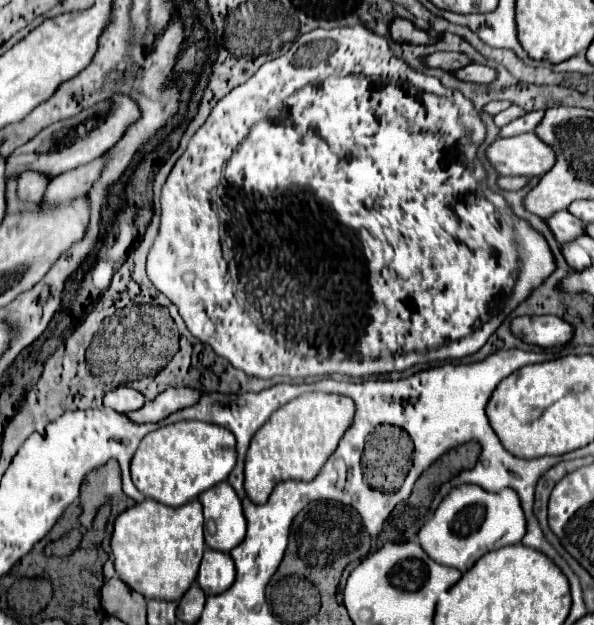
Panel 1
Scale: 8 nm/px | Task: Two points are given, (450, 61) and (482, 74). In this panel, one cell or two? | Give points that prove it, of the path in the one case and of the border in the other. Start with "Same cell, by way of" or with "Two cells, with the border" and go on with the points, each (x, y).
Two cells, with the border (454, 73), (456, 70), (459, 70), (460, 68), (465, 68), (468, 64), (471, 64), (471, 62)

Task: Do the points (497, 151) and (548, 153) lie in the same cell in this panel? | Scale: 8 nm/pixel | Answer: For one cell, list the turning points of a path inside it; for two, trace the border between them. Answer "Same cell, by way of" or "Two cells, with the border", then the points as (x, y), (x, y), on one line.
Same cell, by way of (523, 139)

